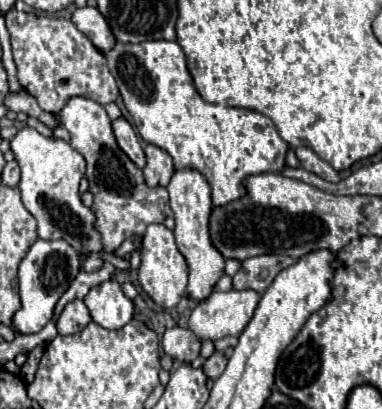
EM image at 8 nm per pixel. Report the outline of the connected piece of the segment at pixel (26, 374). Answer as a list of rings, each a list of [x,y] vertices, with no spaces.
[[[35,347],[27,354],[27,361],[20,368],[20,376],[27,384],[30,384],[34,380],[43,353],[44,349],[42,347]]]

